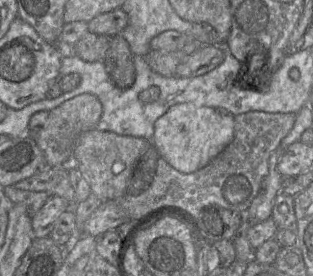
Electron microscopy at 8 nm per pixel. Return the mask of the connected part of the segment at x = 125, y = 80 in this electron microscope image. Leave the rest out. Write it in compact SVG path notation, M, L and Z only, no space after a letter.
M121 34L112 37L103 62L115 86L127 89L133 85L136 79L134 54Z

